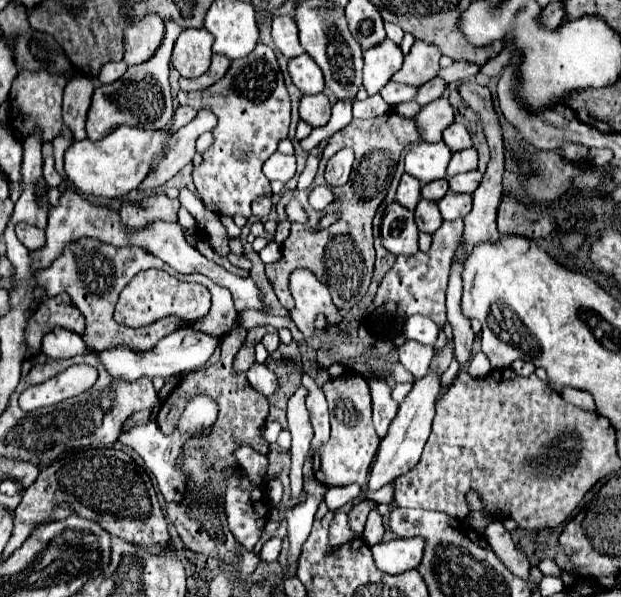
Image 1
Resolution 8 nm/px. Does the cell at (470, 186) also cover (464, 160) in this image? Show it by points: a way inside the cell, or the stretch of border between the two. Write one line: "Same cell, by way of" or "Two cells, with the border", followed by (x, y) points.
Two cells, with the border (448, 180), (455, 177), (455, 175), (460, 175), (461, 173), (468, 173), (471, 171), (478, 170)

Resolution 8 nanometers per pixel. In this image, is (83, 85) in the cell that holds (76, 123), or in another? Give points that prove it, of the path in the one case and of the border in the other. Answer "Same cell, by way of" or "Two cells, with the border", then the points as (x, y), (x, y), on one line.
Same cell, by way of (81, 104)

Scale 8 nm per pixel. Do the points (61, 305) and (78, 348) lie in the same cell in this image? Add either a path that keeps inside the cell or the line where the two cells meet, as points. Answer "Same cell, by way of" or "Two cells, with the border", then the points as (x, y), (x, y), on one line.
Two cells, with the border (41, 352), (43, 337), (57, 327), (82, 334)

